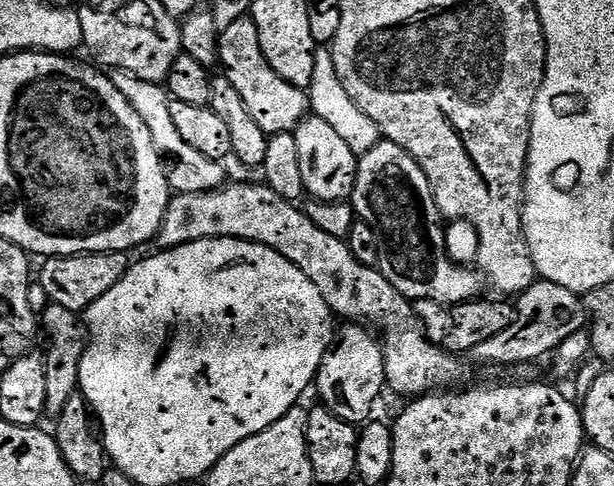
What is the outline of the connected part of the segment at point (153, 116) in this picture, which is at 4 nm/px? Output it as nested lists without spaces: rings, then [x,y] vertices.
[[[113,70],[111,77],[115,88],[119,88],[119,92],[123,92],[123,96],[147,124],[147,128],[151,132],[151,140],[157,145],[157,150],[164,161],[170,191],[179,194],[198,194],[226,185],[227,177],[222,163],[202,156],[200,152],[195,152],[195,148],[191,148],[191,144],[186,144],[183,136],[179,136],[179,131],[175,129],[175,123],[171,121],[169,111],[171,95],[164,85],[139,80],[139,76],[128,74],[126,70]]]

